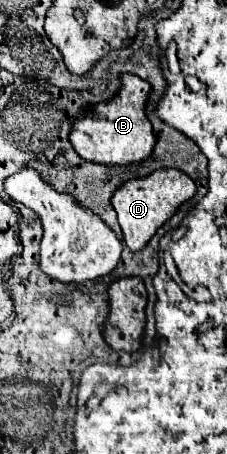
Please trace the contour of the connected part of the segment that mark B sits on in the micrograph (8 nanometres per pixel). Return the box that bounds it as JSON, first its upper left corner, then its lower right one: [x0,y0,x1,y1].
[70,73,156,165]

